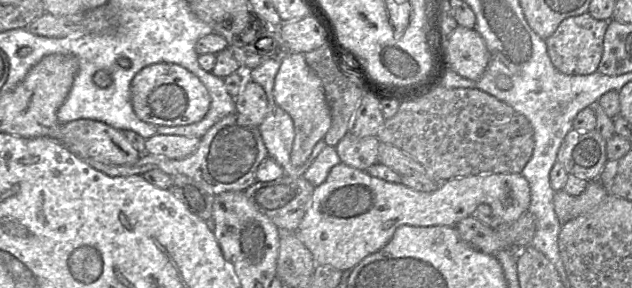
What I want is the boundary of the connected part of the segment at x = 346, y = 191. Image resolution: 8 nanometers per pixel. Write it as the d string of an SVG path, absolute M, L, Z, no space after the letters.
M340 162L330 170L326 180L315 187L296 235L310 251L316 264L329 265L345 271L353 269L365 257L383 248L402 225L455 227L462 219L472 216L477 206L483 203L492 208L493 213L499 218L499 225L509 224L528 211L530 201L529 183L521 173L479 174L454 178L439 184L433 192L420 192L402 183L391 183L372 177L366 171Z

